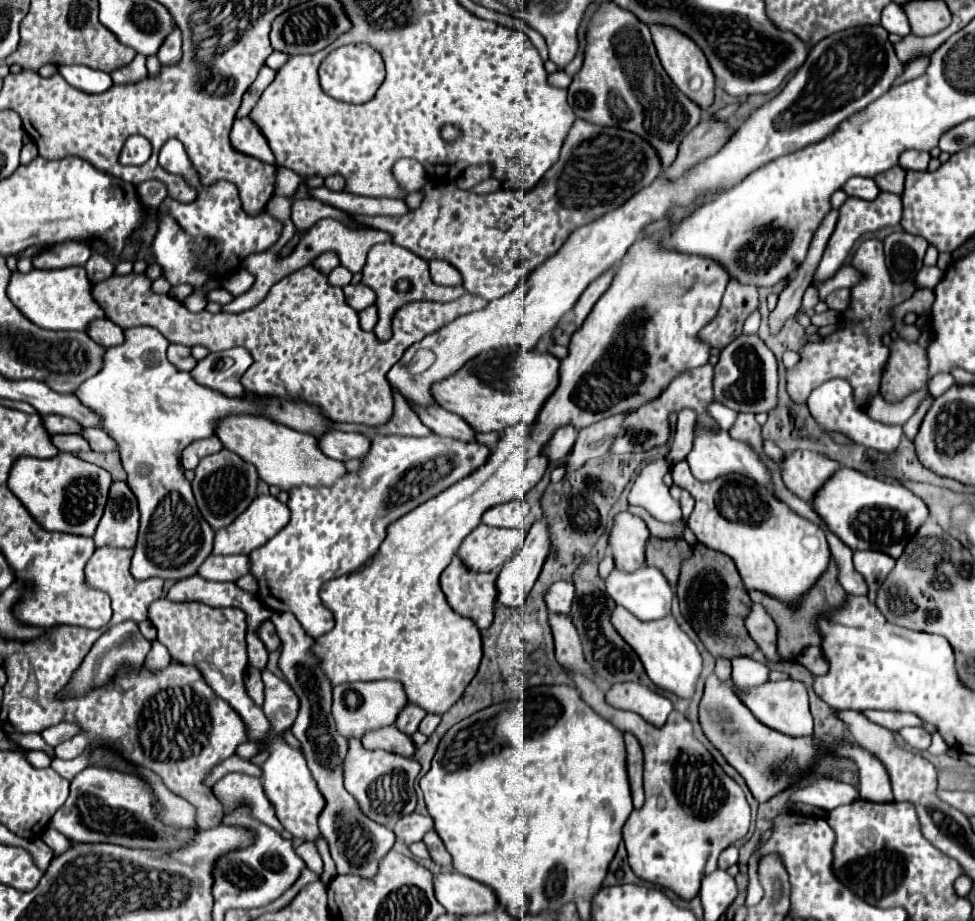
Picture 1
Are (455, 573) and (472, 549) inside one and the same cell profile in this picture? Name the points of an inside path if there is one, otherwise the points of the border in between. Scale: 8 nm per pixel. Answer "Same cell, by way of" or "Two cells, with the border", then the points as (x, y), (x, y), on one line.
Two cells, with the border (455, 557), (458, 557), (458, 560), (460, 560), (462, 566), (466, 567), (466, 570), (476, 571), (479, 573), (493, 572), (498, 570)

